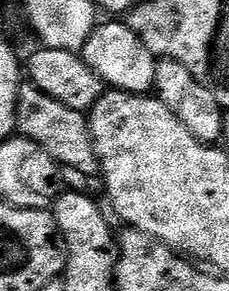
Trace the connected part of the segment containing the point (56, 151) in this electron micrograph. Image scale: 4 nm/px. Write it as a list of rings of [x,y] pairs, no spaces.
[[[21,84],[20,102],[16,108],[16,128],[19,136],[42,146],[56,160],[57,166],[85,173],[88,177],[97,176],[98,162],[87,116],[74,111],[74,107],[66,107],[50,99],[37,85]]]

